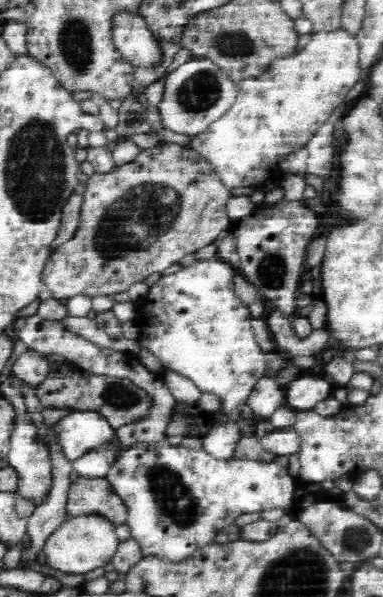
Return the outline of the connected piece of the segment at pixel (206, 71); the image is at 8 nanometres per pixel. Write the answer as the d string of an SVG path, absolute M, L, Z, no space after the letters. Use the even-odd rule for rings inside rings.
M193 58L168 73L163 97L156 105L161 116L161 128L187 138L196 137L229 110L236 95L236 83L225 72L209 59Z

